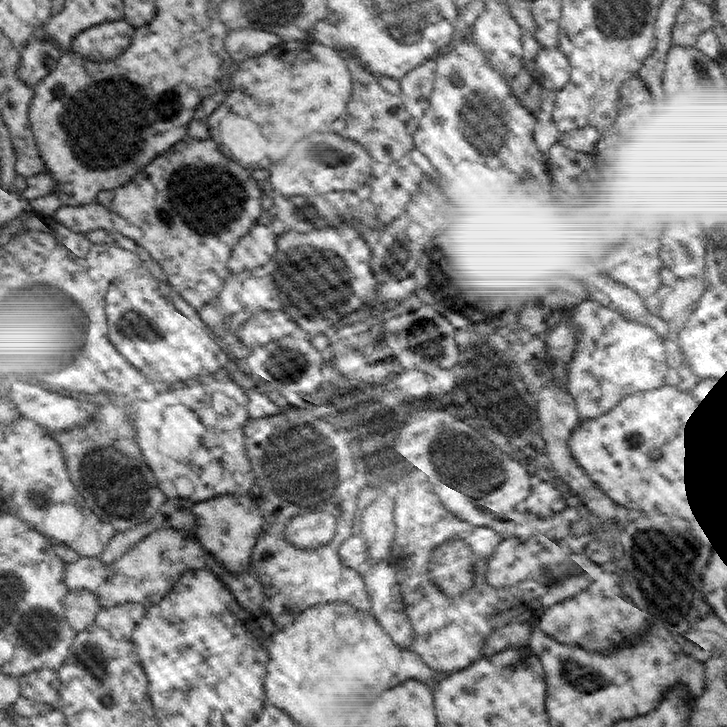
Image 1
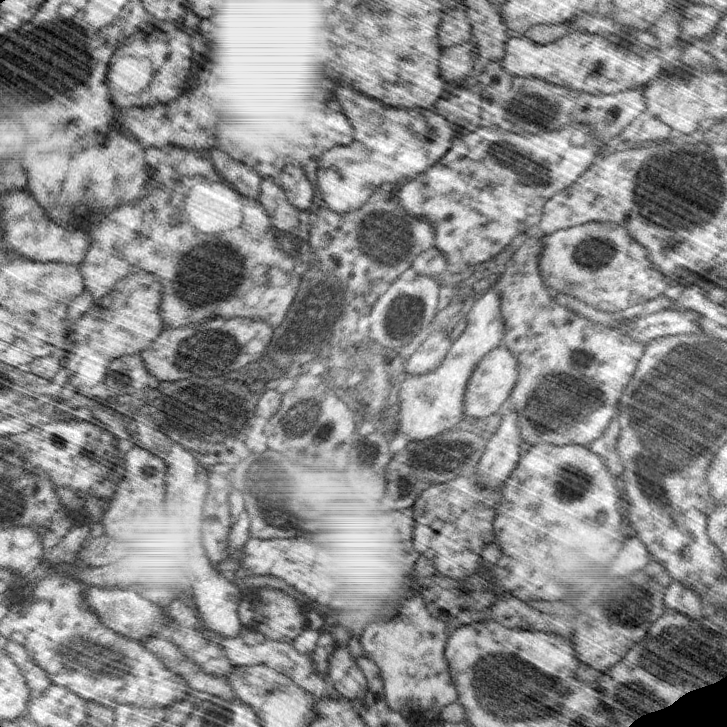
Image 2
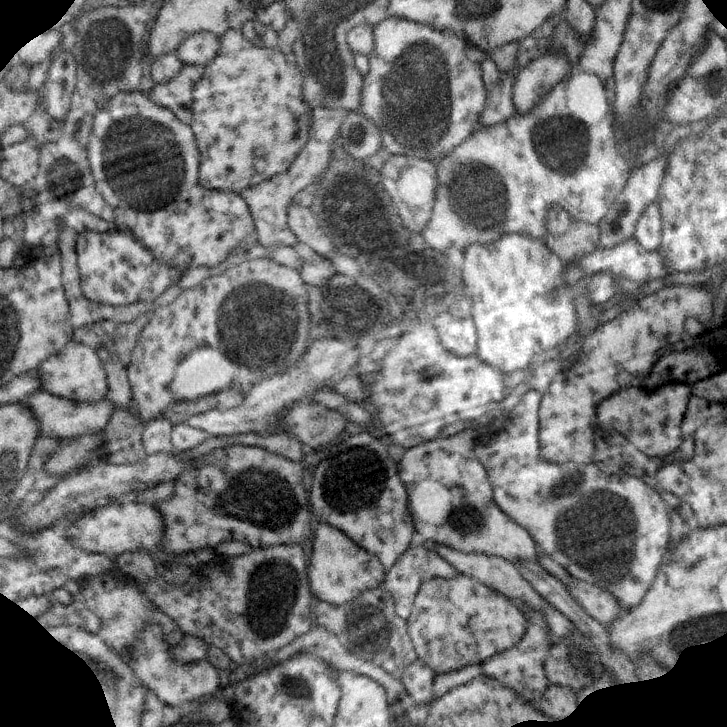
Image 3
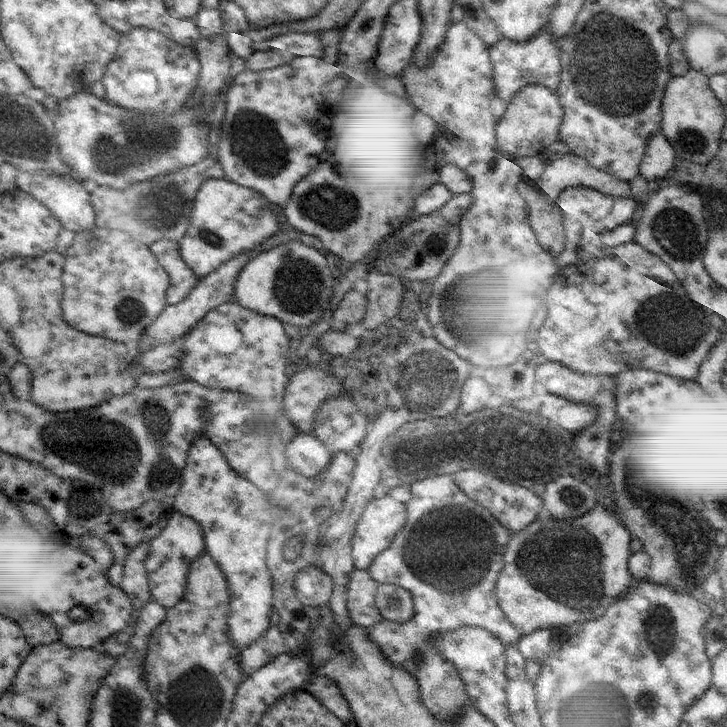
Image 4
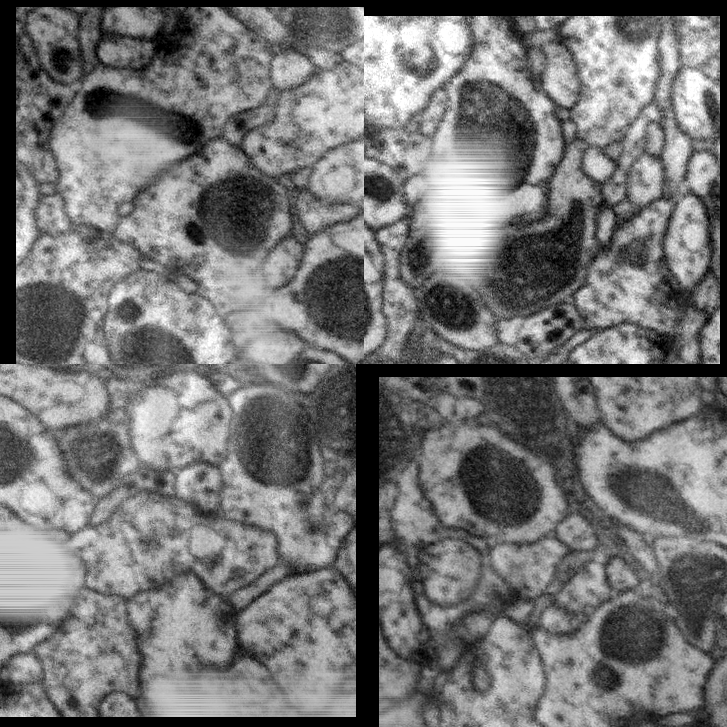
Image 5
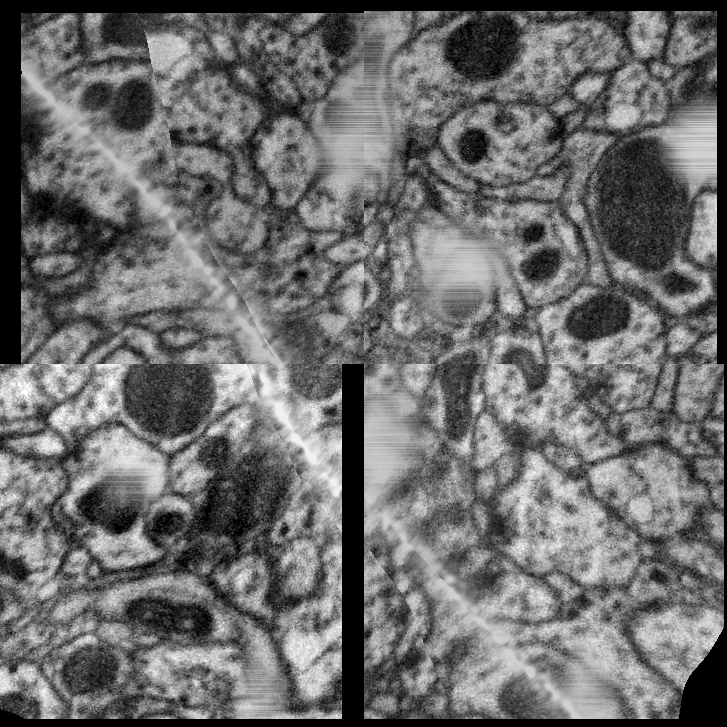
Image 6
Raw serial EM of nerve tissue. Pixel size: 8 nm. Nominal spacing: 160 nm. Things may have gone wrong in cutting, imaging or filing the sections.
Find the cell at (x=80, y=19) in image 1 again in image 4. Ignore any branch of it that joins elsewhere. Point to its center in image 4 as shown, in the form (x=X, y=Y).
(x=5, y=77)

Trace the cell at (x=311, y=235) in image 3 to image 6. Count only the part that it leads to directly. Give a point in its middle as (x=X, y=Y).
(x=246, y=582)

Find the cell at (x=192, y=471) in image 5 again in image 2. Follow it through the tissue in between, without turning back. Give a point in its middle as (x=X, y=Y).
(x=394, y=145)

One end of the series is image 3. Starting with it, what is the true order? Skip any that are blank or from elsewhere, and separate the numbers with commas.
3, 4, 6, 2, 1, 5

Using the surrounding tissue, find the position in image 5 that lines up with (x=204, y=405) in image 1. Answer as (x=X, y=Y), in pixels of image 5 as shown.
(x=181, y=384)

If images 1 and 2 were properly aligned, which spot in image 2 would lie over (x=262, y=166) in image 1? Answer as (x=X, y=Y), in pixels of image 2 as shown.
(x=531, y=461)

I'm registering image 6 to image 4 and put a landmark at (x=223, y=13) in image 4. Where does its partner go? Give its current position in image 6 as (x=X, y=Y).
(x=702, y=343)

